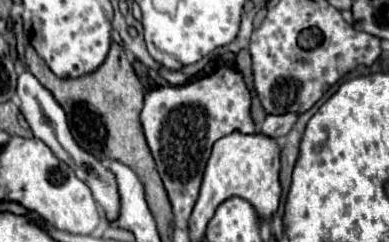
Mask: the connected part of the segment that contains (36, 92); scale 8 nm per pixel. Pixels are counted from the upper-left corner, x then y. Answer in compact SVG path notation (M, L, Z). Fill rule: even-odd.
M16 61L16 65L20 67L18 87L16 87L16 93L18 93L18 99L20 99L20 113L26 119L30 131L34 133L36 139L40 139L42 143L46 143L60 161L64 161L64 163L68 163L68 167L72 167L72 171L76 173L76 177L90 187L96 203L106 213L104 215L106 221L108 223L114 223L116 221L116 215L120 213L120 195L118 195L118 187L116 187L116 177L112 175L112 171L100 159L96 159L96 155L88 153L86 149L82 149L72 139L66 113L60 107L60 103L56 103L56 99L52 97L52 93L28 71L28 67L22 67L18 61Z

